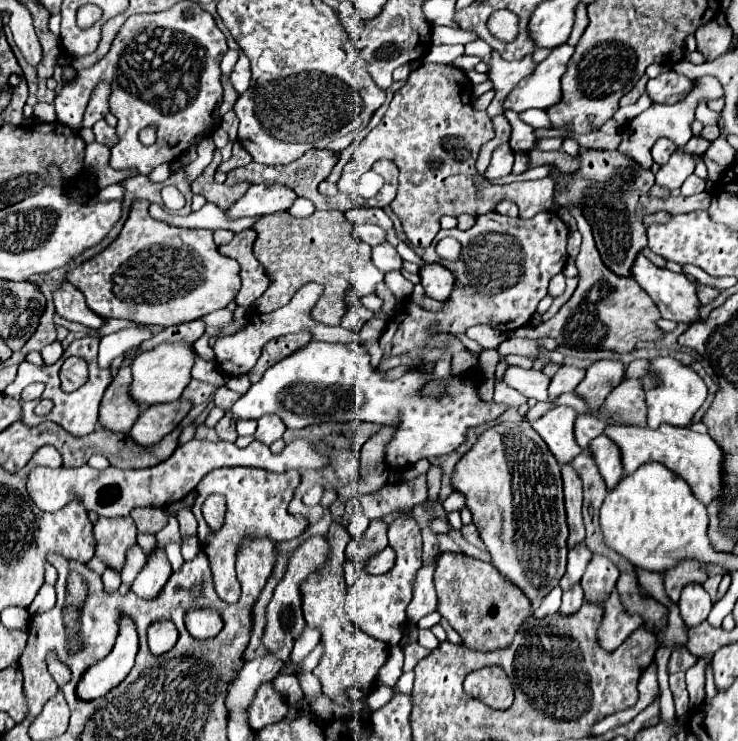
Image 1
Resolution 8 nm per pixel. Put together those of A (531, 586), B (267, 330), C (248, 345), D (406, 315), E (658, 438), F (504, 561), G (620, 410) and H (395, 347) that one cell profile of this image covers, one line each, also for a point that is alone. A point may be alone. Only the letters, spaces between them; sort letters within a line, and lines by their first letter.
A F
B C
D H
E
G

